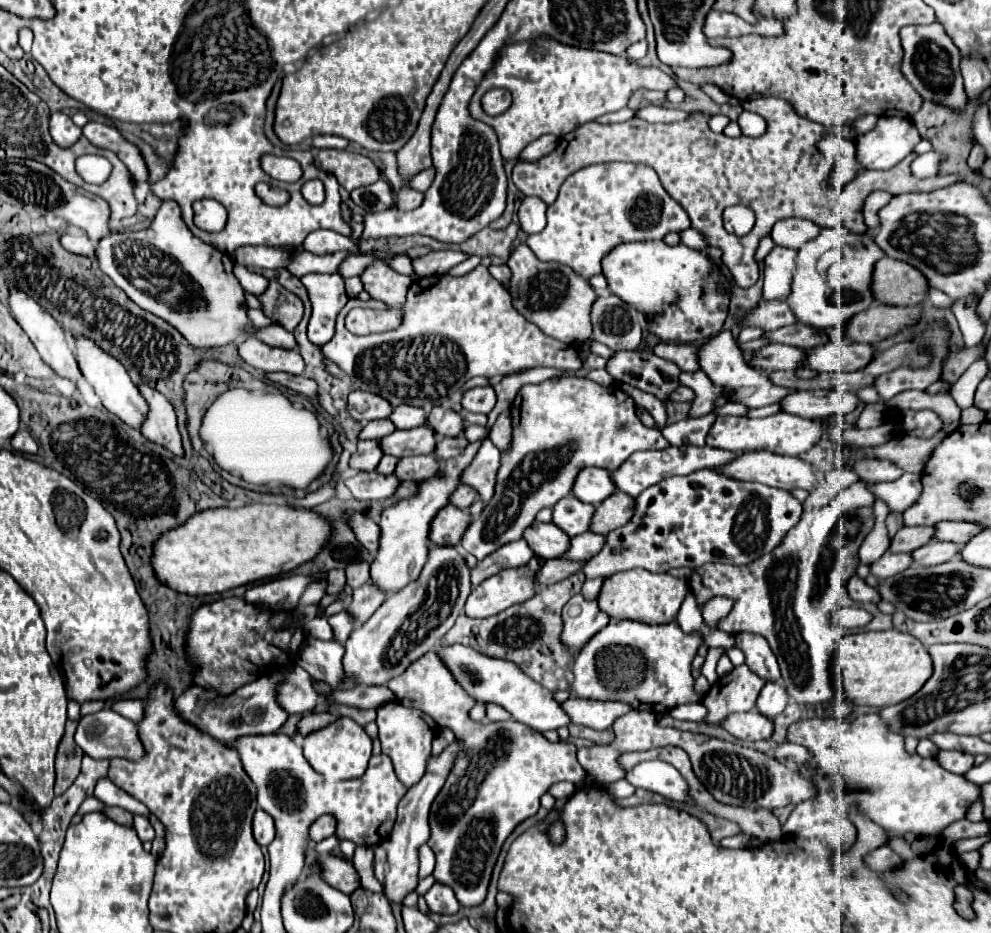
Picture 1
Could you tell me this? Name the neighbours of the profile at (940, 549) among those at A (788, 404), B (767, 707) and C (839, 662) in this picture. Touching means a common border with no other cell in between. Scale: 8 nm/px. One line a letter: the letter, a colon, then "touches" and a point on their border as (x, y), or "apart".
A: apart
B: apart
C: apart

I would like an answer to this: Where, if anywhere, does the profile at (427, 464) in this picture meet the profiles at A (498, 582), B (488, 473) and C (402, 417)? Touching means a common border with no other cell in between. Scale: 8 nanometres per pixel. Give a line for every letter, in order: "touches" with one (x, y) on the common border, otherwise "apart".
A: apart
B: apart
C: apart

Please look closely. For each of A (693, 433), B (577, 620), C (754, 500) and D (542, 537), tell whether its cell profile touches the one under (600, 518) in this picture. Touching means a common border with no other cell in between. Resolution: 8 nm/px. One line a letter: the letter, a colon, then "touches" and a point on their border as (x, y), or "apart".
A: apart
B: apart
C: touches (625, 522)
D: apart

